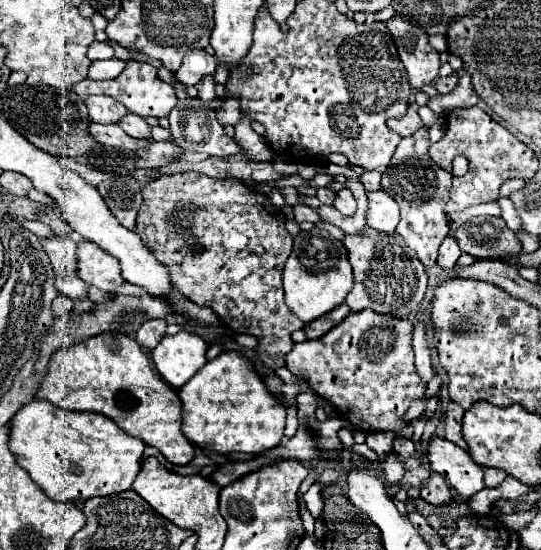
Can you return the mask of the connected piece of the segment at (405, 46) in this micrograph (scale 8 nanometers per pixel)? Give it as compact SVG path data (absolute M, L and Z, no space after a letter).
M393 17L387 21L387 27L397 45L399 57L407 69L407 77L413 89L423 89L433 83L439 75L439 53L429 45L427 33L419 27L403 21L401 17Z

